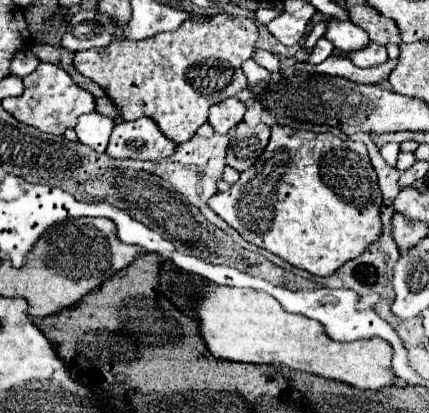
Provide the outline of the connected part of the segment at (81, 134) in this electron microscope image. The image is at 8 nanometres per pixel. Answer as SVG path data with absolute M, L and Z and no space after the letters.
M90 112L90 114L82 114L78 118L78 124L74 130L76 130L80 142L92 146L96 152L104 152L108 146L108 138L110 138L112 128L114 128L112 118Z

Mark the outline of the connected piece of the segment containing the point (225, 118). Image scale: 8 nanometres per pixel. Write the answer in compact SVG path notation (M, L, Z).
M228 98L210 108L208 122L214 128L214 132L226 134L230 128L234 128L244 118L244 112L246 112L246 106L240 100Z

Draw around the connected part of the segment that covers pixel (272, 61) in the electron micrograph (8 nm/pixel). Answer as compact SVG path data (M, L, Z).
M256 48L254 54L252 54L252 60L258 62L260 66L264 66L268 72L278 72L278 70L280 70L280 62L278 62L278 58L276 58L272 52L268 52L268 50L260 50L260 48Z

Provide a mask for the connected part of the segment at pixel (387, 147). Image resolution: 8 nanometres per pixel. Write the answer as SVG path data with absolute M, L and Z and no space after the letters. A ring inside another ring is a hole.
M384 144L384 146L380 148L380 154L382 154L384 162L386 162L390 168L396 168L398 152L400 152L400 144Z

